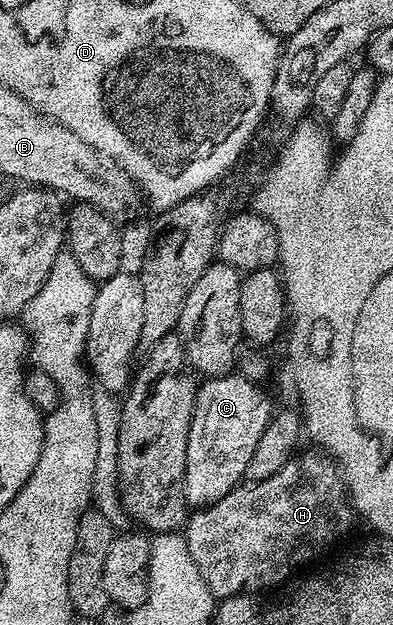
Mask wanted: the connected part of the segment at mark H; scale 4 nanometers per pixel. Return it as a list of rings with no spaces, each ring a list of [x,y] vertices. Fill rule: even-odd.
[[[320,452],[312,453],[316,454],[297,453],[282,468],[278,468],[278,472],[274,472],[274,476],[270,476],[261,482],[249,481],[247,484],[241,484],[237,486],[236,489],[230,491],[226,496],[222,496],[222,500],[218,500],[213,506],[205,506],[197,509],[195,513],[189,517],[188,525],[185,526],[182,531],[184,539],[190,548],[190,556],[194,560],[194,564],[198,564],[198,572],[202,572],[202,580],[206,580],[210,592],[217,599],[233,598],[235,594],[245,592],[264,592],[267,591],[264,590],[267,586],[276,586],[279,582],[286,581],[287,578],[291,576],[292,570],[310,561],[326,546],[334,543],[347,530],[352,512],[346,499],[345,483],[340,476],[336,464],[332,462],[327,455]]]

